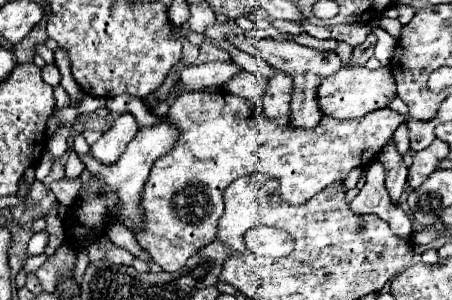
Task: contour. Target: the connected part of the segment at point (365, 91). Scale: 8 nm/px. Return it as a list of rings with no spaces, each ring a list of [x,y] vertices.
[[[342,66],[336,74],[328,76],[324,84],[320,84],[318,94],[320,94],[320,108],[324,114],[340,118],[340,120],[350,120],[350,118],[360,118],[372,110],[386,108],[396,96],[396,84],[394,84],[394,76],[390,68],[386,66],[378,70]]]

